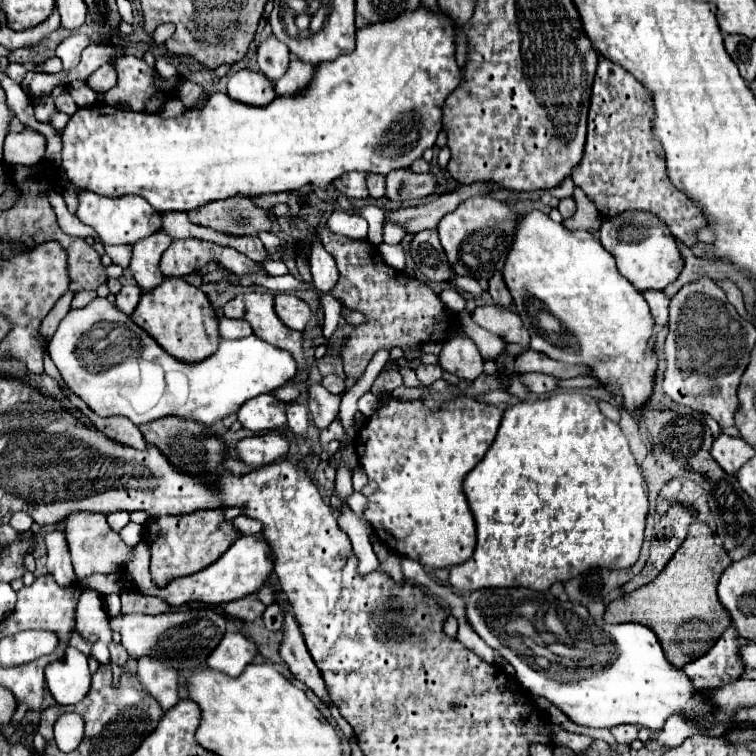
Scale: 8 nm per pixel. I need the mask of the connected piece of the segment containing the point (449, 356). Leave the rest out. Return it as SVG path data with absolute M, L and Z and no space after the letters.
M457 332L453 338L445 340L439 354L439 366L465 380L475 380L483 374L483 358L465 332Z

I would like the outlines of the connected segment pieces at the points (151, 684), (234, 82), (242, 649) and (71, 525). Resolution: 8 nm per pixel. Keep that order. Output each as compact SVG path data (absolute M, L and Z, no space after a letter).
M141 658L137 666L137 678L145 688L145 692L151 698L157 698L163 710L169 710L179 702L177 672L165 670L161 662L153 662L153 658Z
M239 70L229 76L227 84L229 98L243 102L247 106L269 106L273 98L277 96L273 90L273 84L259 72L253 70Z
M229 632L219 642L219 648L209 656L207 666L229 676L239 676L257 656L257 644L241 632Z
M73 512L65 518L63 532L65 532L67 544L69 544L69 552L71 552L71 560L73 560L73 568L75 568L77 578L85 578L95 572L111 574L111 572L117 572L119 568L123 570L123 564L129 556L129 548L121 542L119 534L109 528L105 514Z

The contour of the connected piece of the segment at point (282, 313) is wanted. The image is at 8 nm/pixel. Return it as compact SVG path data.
M277 294L275 296L275 312L283 320L283 324L291 326L293 330L303 332L303 328L311 320L311 308L301 298L293 294Z

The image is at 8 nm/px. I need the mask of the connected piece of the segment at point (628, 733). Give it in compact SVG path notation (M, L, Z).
M623 724L623 726L613 726L611 728L611 734L615 736L615 740L619 744L629 744L631 740L637 738L637 732L639 732L639 728L635 724Z

